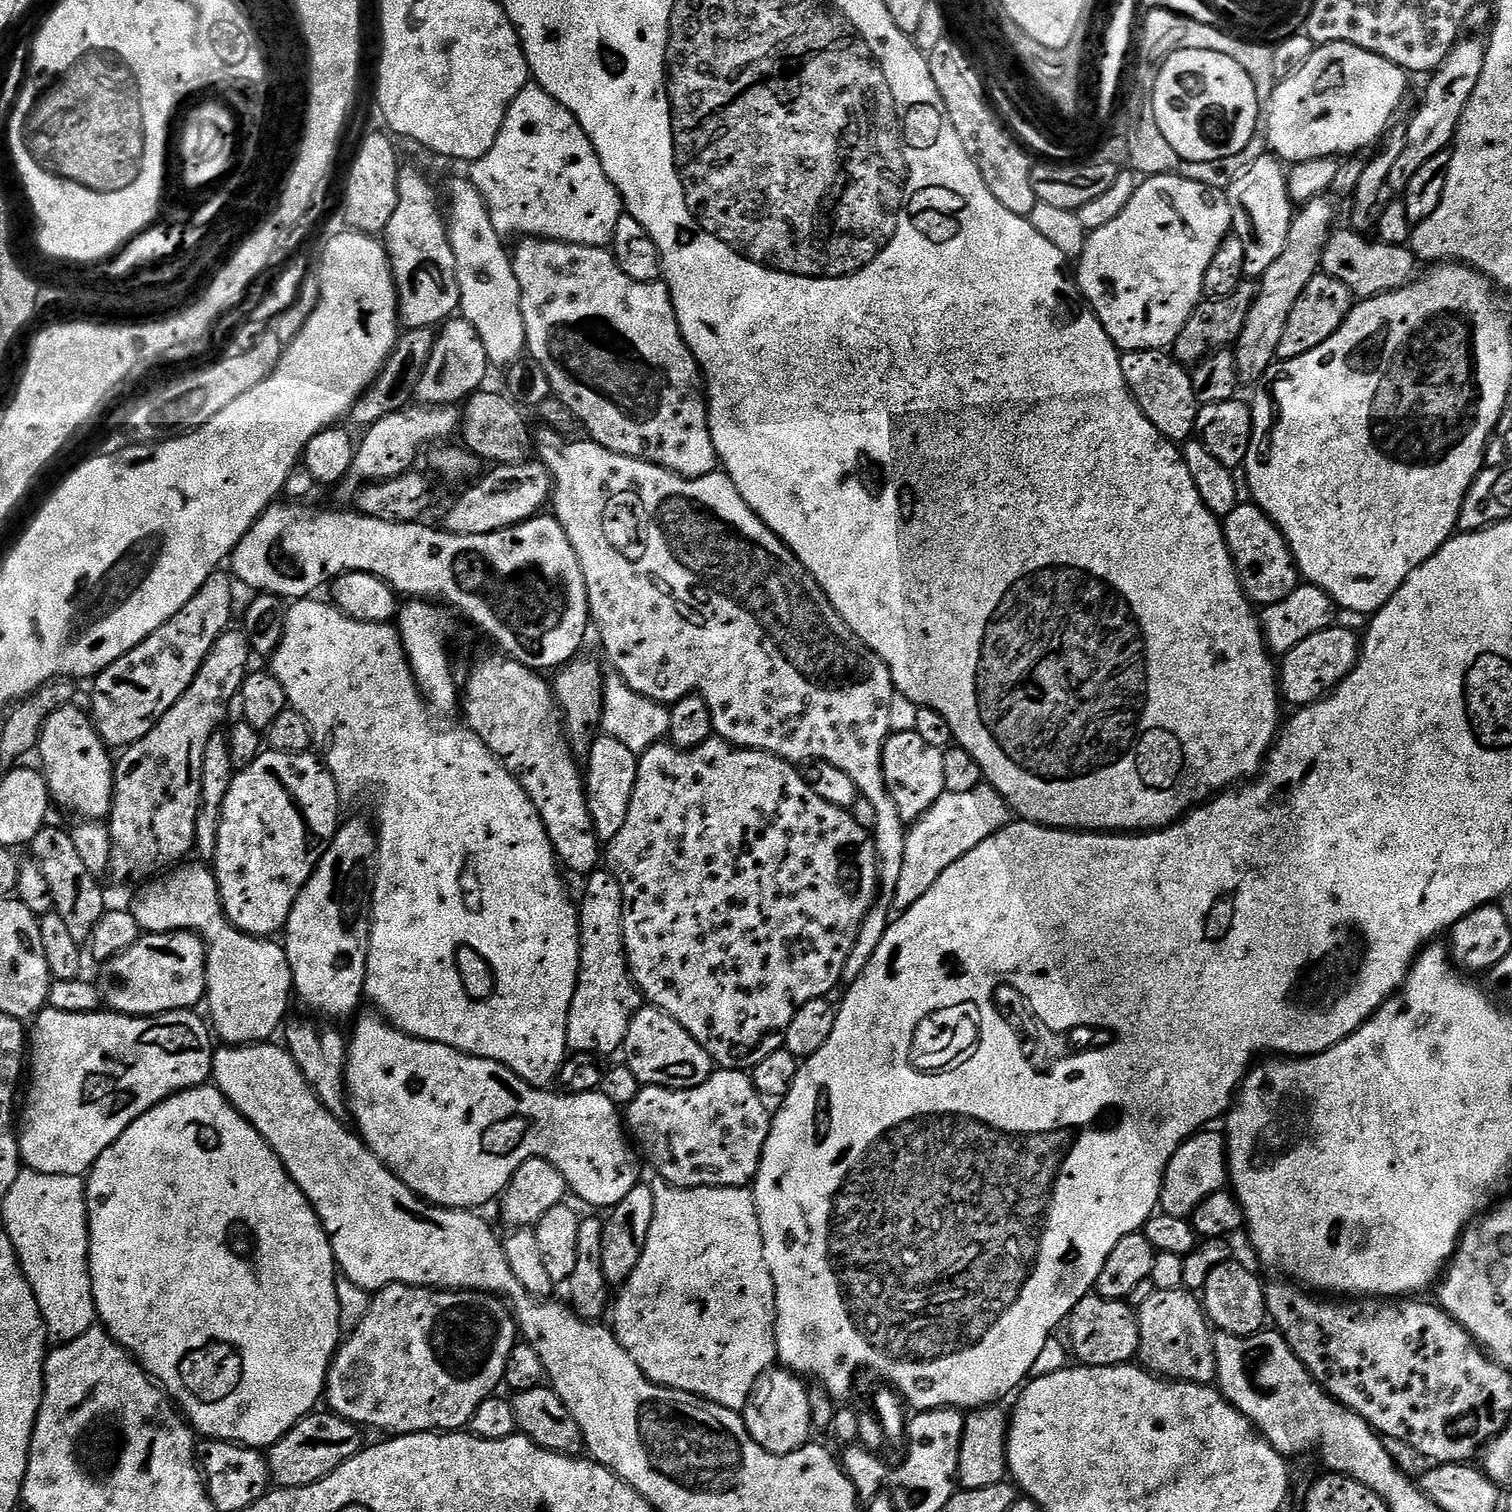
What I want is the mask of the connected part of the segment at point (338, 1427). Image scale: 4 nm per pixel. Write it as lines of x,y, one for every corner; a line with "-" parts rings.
331,1410
320,1411
303,1416
277,1444
267,1449
268,1469
272,1471
272,1484
276,1488
301,1488
317,1484
365,1447
366,1441
360,1437
361,1425
352,1424

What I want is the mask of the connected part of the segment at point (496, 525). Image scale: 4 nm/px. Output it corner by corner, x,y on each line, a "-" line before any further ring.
523,460
517,464
503,464
493,467
492,472
487,472
468,488
453,504
452,509
444,516
443,531
454,534
486,534
497,532
500,529
509,528
512,525
520,524
529,520
534,515
541,513
541,508
550,500
550,477
548,470
539,460

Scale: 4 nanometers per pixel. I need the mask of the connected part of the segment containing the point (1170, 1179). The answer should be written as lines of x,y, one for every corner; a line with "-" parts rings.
1201,1130
1189,1136
1172,1155
1160,1191
1159,1211
1175,1216
1191,1217
1192,1211
1210,1194
1221,1191
1229,1183
1228,1146
1223,1135

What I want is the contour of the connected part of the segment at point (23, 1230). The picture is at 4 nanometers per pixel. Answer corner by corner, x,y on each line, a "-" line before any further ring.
21,1170
14,1186
10,1186
10,1194
2,1202
4,1208
4,1232
3,1235
12,1243
12,1248
20,1260
20,1269
24,1271
24,1277
30,1282
30,1286
36,1295
36,1301
40,1307
40,1313
44,1319
44,1326
48,1330
49,1341
53,1345
59,1346
69,1344
82,1334
86,1334
97,1323
96,1303
92,1293
92,1279
88,1269
88,1186
84,1176
63,1176
62,1174
42,1174
31,1170

